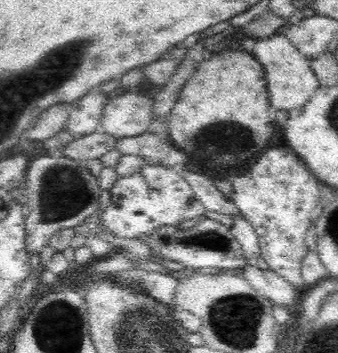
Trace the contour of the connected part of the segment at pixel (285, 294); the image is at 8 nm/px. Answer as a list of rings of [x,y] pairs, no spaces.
[[[245,264],[242,269],[244,271],[239,275],[249,281],[257,292],[266,296],[275,306],[285,306],[290,310],[297,301],[301,290],[273,270],[262,270],[249,264]]]

